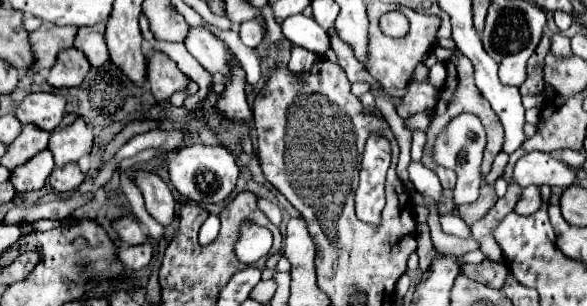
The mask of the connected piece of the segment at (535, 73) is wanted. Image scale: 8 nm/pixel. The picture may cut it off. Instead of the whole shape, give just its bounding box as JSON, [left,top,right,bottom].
[521,30,551,96]

